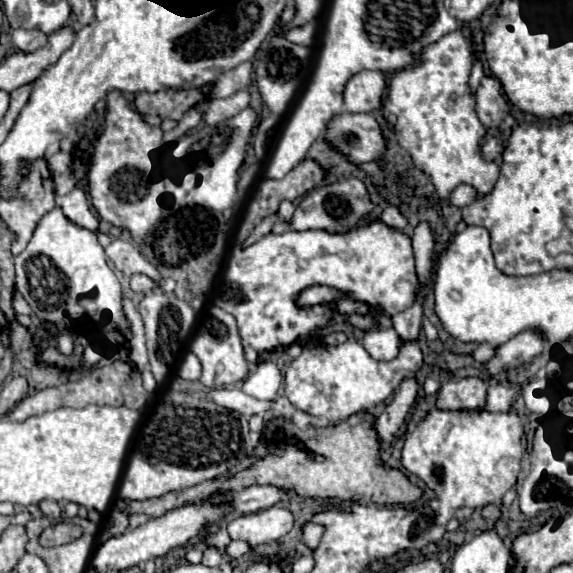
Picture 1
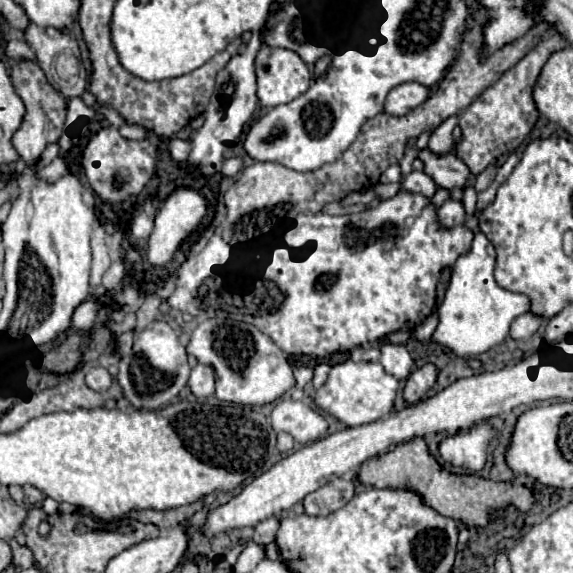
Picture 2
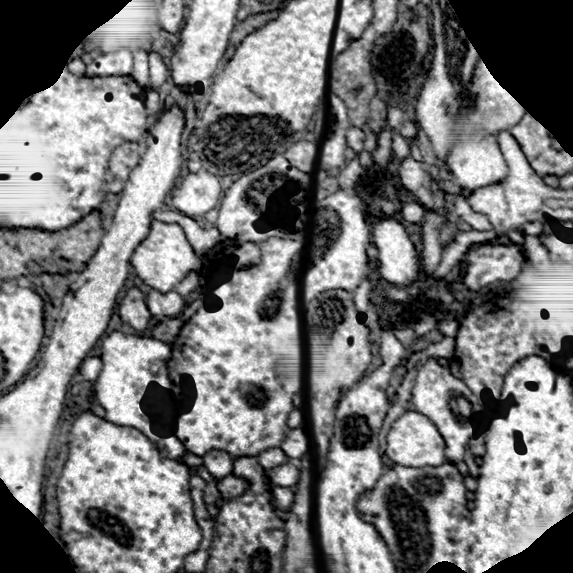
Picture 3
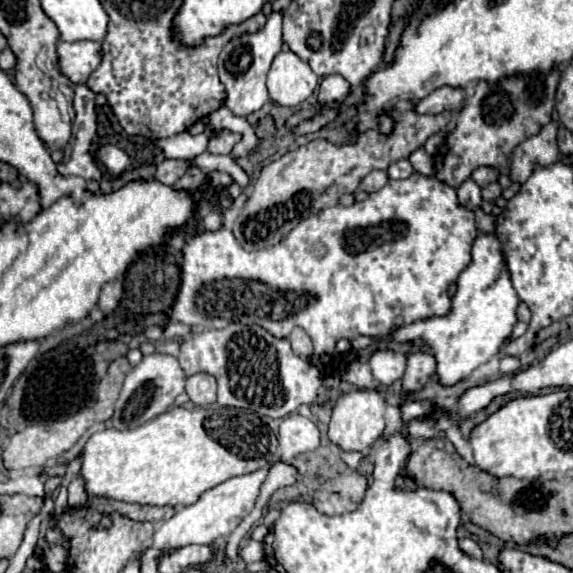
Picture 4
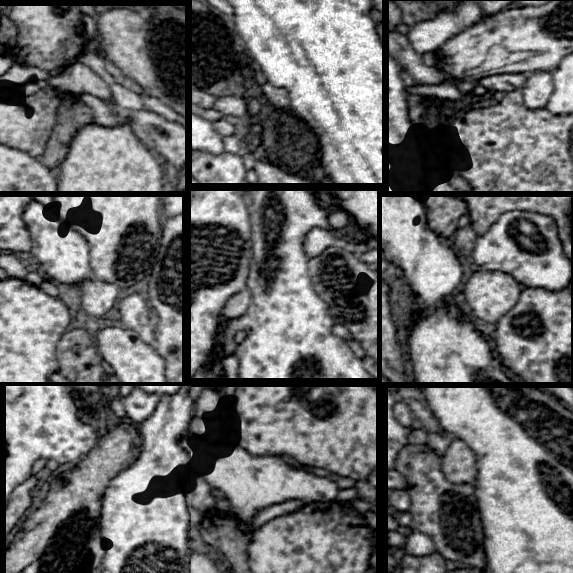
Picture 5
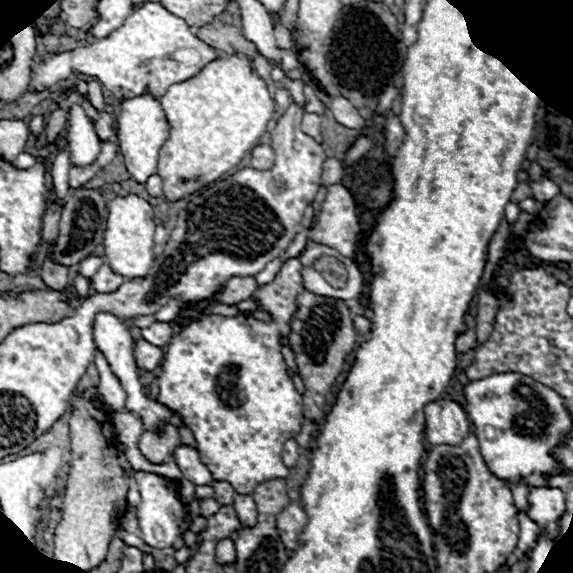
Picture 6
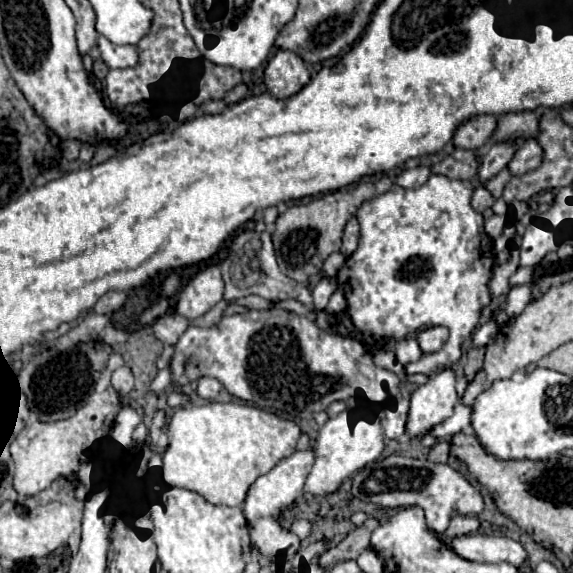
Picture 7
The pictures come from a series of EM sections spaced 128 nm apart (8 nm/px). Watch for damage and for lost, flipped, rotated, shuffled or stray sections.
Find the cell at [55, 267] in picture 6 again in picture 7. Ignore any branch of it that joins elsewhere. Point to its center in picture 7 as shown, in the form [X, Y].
[440, 454]

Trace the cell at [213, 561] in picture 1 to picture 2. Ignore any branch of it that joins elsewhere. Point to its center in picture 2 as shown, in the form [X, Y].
[249, 560]

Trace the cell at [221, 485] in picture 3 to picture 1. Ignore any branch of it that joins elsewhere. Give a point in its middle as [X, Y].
[359, 137]

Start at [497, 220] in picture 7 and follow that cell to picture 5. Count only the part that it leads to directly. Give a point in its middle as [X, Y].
[250, 482]

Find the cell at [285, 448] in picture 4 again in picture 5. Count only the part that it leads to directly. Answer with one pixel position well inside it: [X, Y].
[134, 313]

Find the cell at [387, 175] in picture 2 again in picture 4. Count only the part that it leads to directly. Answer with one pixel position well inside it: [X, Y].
[402, 169]

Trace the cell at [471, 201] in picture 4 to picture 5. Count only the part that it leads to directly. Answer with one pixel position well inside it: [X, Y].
[392, 479]

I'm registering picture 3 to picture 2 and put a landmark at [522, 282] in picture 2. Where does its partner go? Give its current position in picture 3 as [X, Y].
[118, 445]

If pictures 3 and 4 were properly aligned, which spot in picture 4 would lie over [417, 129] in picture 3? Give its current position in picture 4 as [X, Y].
[82, 318]

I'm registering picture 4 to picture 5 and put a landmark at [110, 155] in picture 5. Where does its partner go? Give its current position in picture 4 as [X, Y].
[151, 458]

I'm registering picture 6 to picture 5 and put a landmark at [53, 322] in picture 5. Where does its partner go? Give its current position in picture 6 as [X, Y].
[95, 166]

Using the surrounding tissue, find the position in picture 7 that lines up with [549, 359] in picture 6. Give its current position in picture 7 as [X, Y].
[170, 40]

